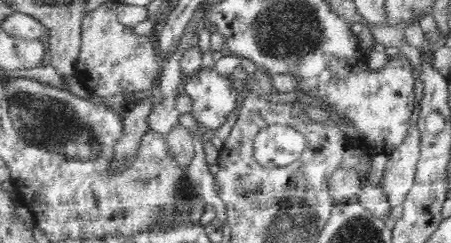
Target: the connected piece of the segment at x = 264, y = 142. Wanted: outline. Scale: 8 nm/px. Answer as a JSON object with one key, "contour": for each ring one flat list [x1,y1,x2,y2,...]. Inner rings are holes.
{"contour":[[267,125,254,139,253,155,264,169,284,167,299,160,306,149,306,138,291,125]]}

